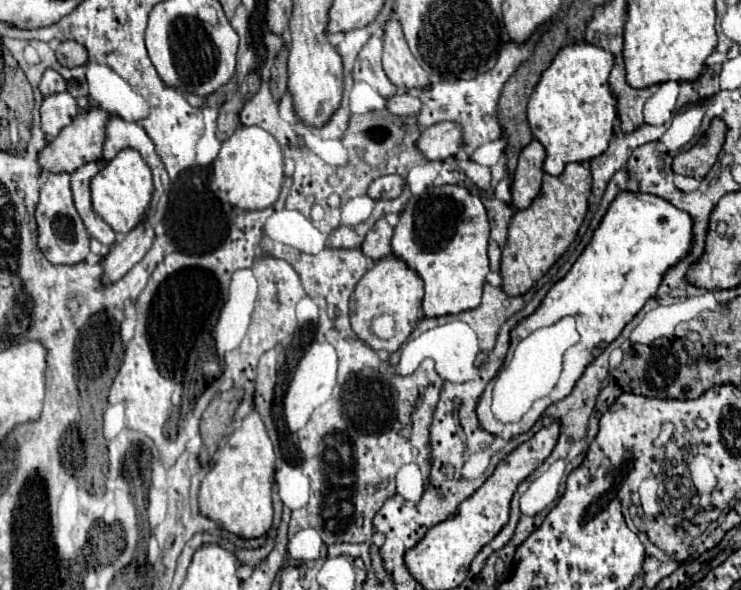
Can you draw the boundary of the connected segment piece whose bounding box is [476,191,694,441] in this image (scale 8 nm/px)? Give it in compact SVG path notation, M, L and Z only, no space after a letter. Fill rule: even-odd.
M630 191L618 193L598 229L594 231L592 241L572 265L568 275L552 285L542 305L528 319L520 321L516 329L512 329L512 339L504 361L506 363L502 366L510 365L514 351L522 339L526 339L536 329L554 325L558 319L570 315L574 317L576 331L580 333L580 343L578 347L574 347L574 351L570 351L570 359L566 359L566 375L562 375L558 387L554 387L554 391L546 399L538 399L538 403L534 403L534 407L516 423L502 423L494 417L490 407L492 385L488 385L476 407L482 429L508 441L520 433L530 431L548 405L570 395L584 369L602 353L606 345L610 345L622 333L622 329L634 319L634 315L646 305L646 301L656 295L666 271L692 251L692 227L694 221L686 211L674 207L670 201L658 195Z

